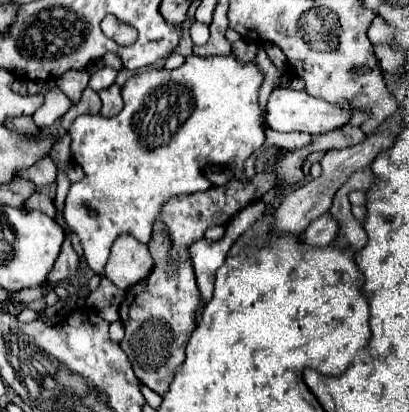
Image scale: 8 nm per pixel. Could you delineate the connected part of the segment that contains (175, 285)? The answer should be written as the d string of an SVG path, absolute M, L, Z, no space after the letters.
M154 222L148 250L154 260L152 272L138 284L130 286L124 302L120 304L120 320L126 330L120 346L126 352L136 378L156 394L164 394L172 384L176 368L184 362L184 348L196 328L202 294L196 286L190 262L176 262L176 266L168 266L168 238L164 238L164 226L160 226L160 222Z

